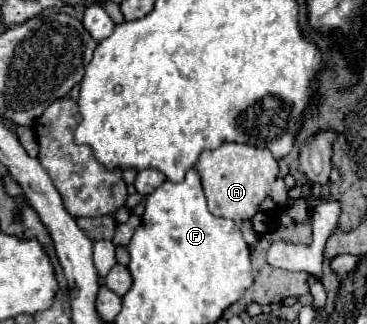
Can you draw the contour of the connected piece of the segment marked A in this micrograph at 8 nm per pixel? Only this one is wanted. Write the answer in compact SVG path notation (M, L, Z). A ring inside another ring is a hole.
M224 142L216 150L204 150L196 162L196 168L202 178L210 212L214 216L230 218L236 222L252 220L258 214L260 204L268 196L270 186L278 176L278 162L270 150L236 142Z

